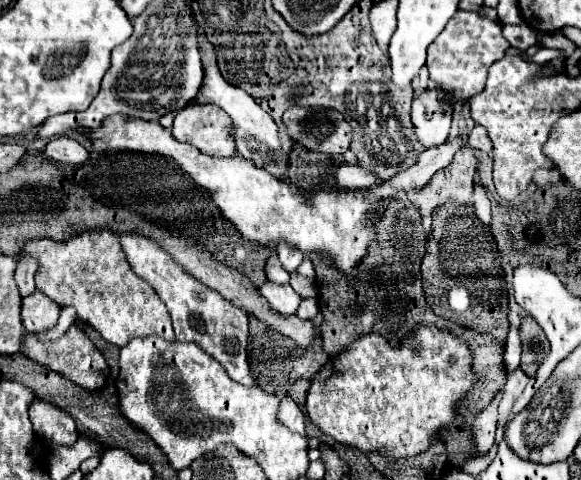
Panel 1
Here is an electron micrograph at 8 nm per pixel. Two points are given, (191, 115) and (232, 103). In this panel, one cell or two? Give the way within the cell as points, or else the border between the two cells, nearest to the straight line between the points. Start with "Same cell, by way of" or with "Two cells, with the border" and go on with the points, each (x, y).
Two cells, with the border (194, 102), (198, 104), (214, 103), (216, 106), (224, 109), (226, 114), (229, 114), (233, 123), (235, 123), (237, 153)

